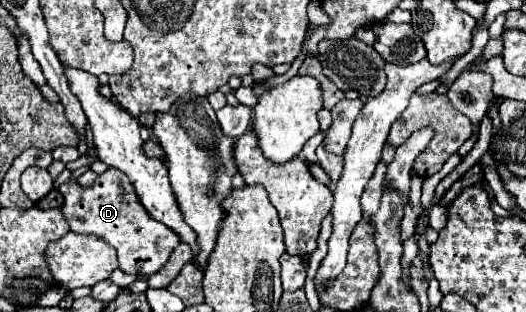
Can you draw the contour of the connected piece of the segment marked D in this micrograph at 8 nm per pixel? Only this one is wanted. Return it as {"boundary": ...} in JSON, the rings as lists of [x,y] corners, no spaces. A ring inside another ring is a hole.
{"boundary":[[[108,168],[88,188],[82,188],[74,178],[70,178],[68,182],[60,184],[58,190],[64,196],[62,214],[68,220],[70,230],[76,234],[94,234],[112,244],[118,252],[120,270],[126,274],[156,274],[168,262],[174,248],[180,244],[180,238],[170,228],[148,216],[132,184],[116,168]]]}

